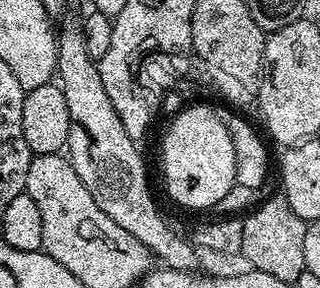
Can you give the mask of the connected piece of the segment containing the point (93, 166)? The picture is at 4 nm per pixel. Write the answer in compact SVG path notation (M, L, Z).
M66 17L60 23L57 35L57 72L59 85L63 96L67 99L67 112L71 112L71 132L69 133L69 144L67 147L67 157L69 163L75 168L79 180L87 184L87 192L91 192L91 197L95 199L95 204L119 224L119 228L124 228L126 232L131 232L139 244L143 244L149 249L150 255L157 258L158 263L164 264L170 270L192 270L196 271L198 251L192 241L187 240L177 230L169 227L167 219L161 215L161 210L157 207L157 202L153 199L153 194L149 191L149 174L145 171L145 162L141 159L141 154L137 151L138 143L131 136L127 136L127 128L123 128L123 120L119 120L119 112L115 112L107 92L103 88L103 80L99 76L97 59L87 52L87 44L83 36L81 27L82 19Z

